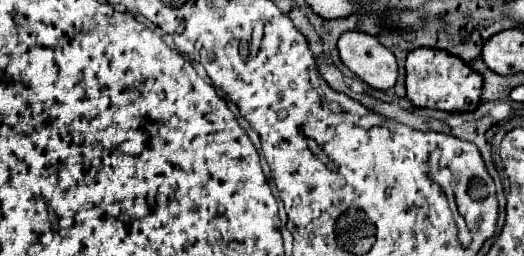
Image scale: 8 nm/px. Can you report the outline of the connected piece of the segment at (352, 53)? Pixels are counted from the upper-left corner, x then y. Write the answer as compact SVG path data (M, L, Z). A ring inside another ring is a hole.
M347 31L337 41L339 57L367 85L387 91L397 81L395 55L385 49L373 35Z

